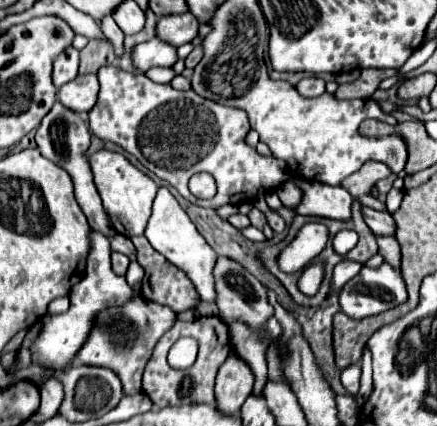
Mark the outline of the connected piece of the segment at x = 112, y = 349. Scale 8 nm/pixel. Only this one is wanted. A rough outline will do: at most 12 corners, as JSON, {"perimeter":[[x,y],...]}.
{"perimeter":[[133,299],[97,315],[75,363],[109,367],[139,393],[145,363],[175,323]]}

